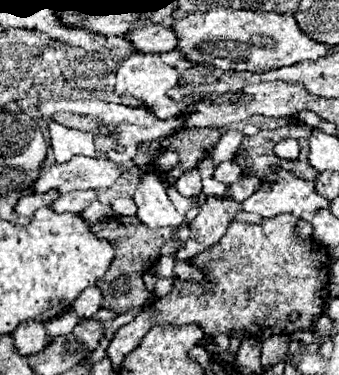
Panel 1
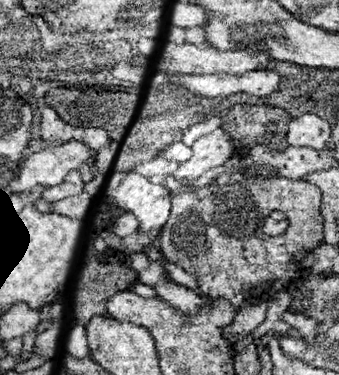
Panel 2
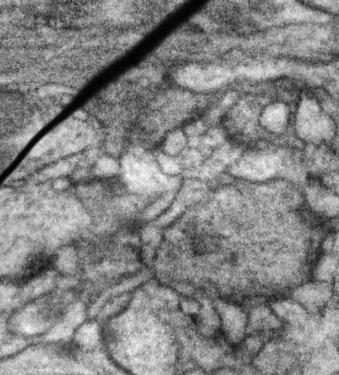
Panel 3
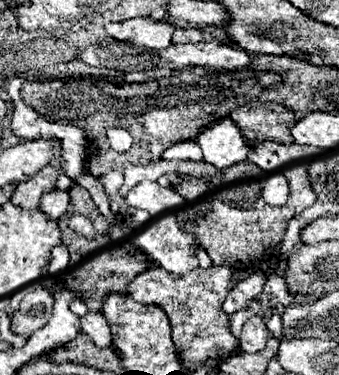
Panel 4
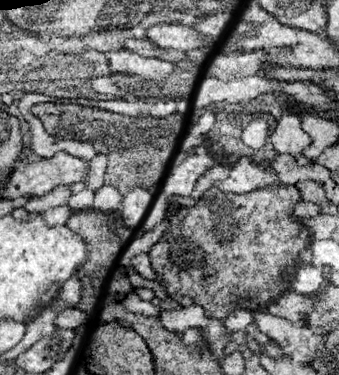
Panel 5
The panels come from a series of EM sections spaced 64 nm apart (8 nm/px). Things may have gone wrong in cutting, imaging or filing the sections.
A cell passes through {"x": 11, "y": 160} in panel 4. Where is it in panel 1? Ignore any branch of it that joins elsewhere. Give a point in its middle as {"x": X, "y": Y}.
{"x": 81, "y": 172}

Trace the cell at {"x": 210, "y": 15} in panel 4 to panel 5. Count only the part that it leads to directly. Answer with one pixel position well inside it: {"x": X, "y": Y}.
{"x": 175, "y": 37}

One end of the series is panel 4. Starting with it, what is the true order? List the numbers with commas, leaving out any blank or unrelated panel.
4, 2, 5, 3, 1

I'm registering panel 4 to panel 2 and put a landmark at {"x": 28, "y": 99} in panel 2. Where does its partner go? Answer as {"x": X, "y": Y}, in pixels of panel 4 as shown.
{"x": 8, "y": 92}

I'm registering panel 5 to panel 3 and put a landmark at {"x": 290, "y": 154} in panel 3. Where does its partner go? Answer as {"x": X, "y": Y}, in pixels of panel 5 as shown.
{"x": 270, "y": 167}

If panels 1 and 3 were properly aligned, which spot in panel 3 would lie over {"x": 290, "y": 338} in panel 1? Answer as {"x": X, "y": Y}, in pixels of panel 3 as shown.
{"x": 277, "y": 307}

